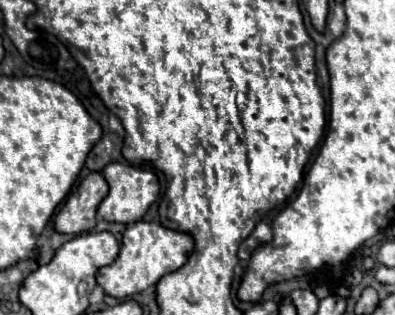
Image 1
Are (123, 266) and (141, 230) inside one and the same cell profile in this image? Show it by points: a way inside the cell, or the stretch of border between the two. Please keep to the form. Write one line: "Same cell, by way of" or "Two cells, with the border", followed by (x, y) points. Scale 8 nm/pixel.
Same cell, by way of (140, 262), (145, 233)

